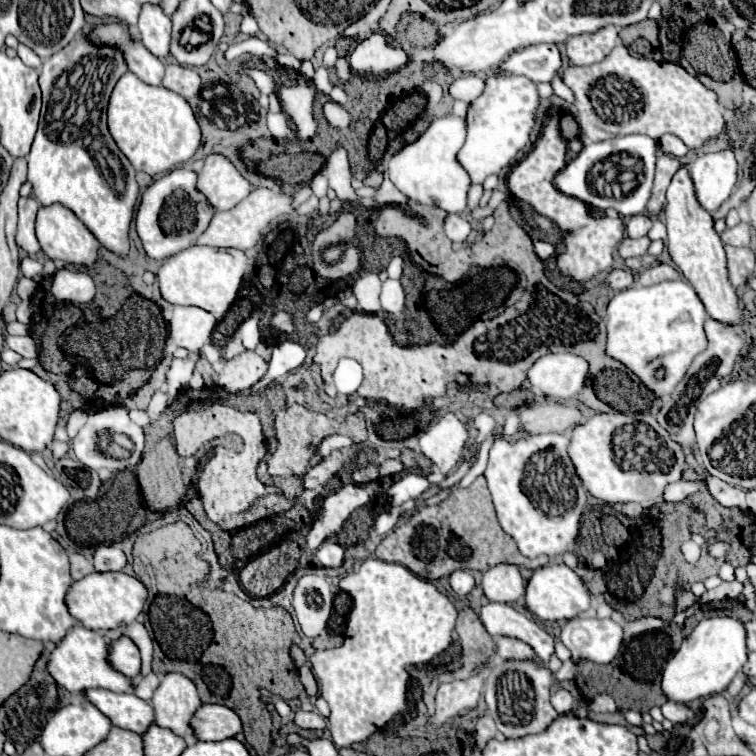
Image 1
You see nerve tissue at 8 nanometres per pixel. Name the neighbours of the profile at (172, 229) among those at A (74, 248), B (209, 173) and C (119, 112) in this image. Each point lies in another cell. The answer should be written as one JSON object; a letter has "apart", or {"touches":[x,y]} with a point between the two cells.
{"A":"apart","B":{"touches":[203,193]},"C":{"touches":[170,170]}}

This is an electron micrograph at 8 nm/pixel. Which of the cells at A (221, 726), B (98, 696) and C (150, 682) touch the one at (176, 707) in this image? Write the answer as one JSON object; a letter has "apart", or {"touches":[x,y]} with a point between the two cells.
{"A":{"touches":[192,725]},"B":{"touches":[153,710]},"C":{"touches":[156,688]}}

